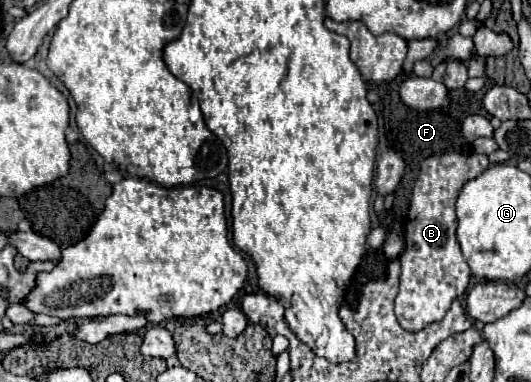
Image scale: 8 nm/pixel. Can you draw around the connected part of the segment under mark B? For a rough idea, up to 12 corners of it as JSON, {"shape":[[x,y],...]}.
{"shape":[[486,155],[422,163],[412,189],[396,319],[440,321],[470,283],[456,241],[462,185]]}

